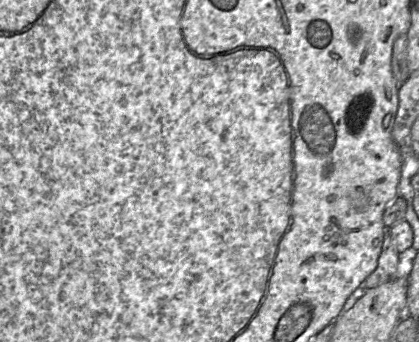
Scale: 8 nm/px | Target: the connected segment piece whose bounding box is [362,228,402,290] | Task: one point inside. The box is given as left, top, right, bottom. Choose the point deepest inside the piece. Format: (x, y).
(389, 267)

